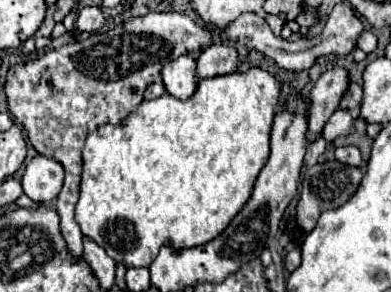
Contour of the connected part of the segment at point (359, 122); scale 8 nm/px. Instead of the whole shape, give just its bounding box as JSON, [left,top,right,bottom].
[334,117,372,161]

